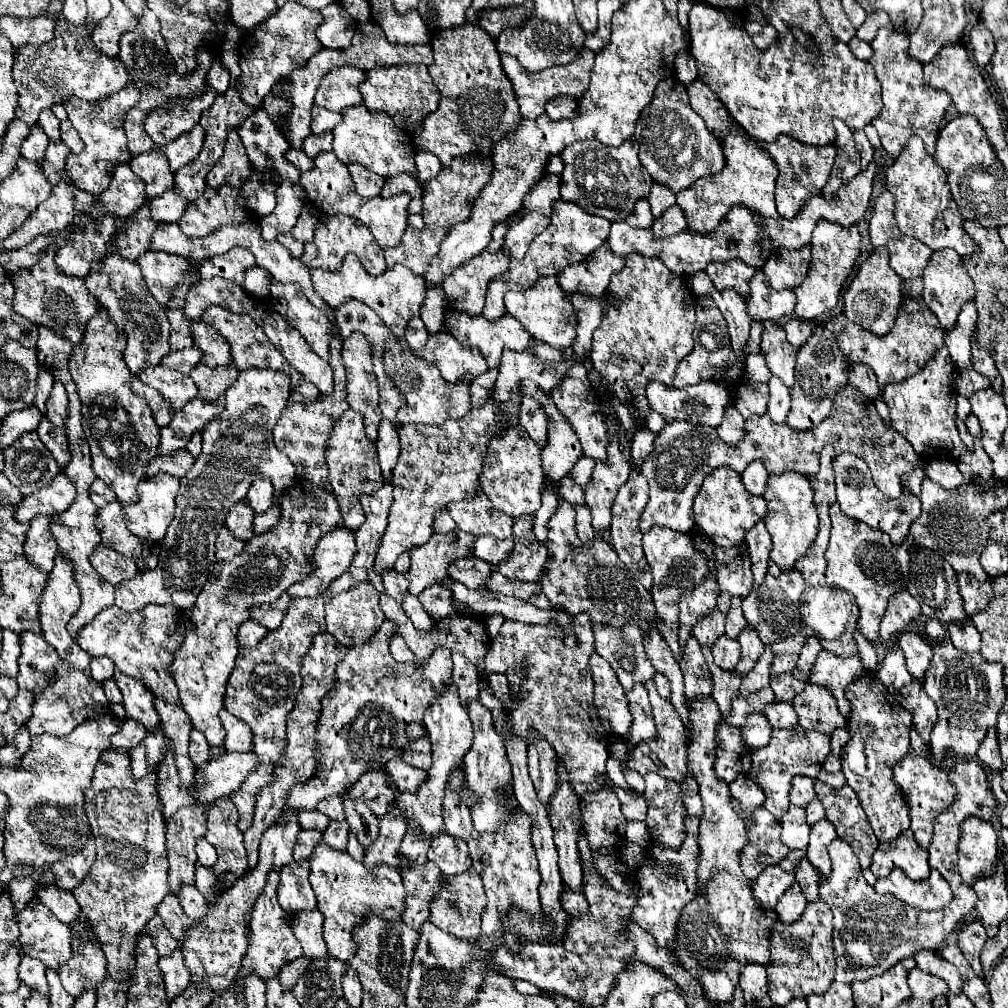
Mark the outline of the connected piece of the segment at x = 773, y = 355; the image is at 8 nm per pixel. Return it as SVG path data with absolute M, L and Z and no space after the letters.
M762 321L762 325L764 325L764 331L760 339L760 353L764 355L770 373L780 377L786 383L786 387L792 387L796 349L788 343L782 325L774 321Z

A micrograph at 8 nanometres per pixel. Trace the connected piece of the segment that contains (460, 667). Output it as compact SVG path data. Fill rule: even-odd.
M452 653L452 659L454 659L452 679L458 685L458 693L462 697L462 703L466 705L466 701L472 701L480 693L478 671L462 653Z

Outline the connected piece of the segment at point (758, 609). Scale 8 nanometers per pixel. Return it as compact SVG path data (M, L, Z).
M792 569L792 571L782 571L778 577L766 575L764 583L750 591L750 595L742 601L742 611L748 621L748 625L758 633L762 643L778 643L786 637L792 637L800 629L800 593L804 591L804 579L802 575Z

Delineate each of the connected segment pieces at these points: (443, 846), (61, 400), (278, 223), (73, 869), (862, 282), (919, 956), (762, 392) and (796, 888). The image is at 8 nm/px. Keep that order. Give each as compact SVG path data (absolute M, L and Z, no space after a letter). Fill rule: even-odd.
M444 831L432 839L432 845L428 849L428 859L434 861L444 875L458 875L470 867L468 843L450 837Z
M54 379L52 393L46 399L46 417L54 425L62 425L66 419L66 389L60 379Z
M282 181L276 197L278 197L278 203L274 211L262 217L260 221L262 237L266 237L266 241L274 241L276 235L290 231L296 225L296 219L308 201L306 191L300 185L294 185L290 181Z
M90 835L88 843L82 851L52 865L54 873L58 875L58 885L62 889L72 891L78 885L78 881L82 881L82 877L86 877L86 873L90 873L94 857L96 857L96 847L94 847L94 837Z
M872 253L860 267L858 275L850 283L848 291L844 293L844 315L848 321L858 323L860 327L868 329L874 335L886 335L896 317L898 309L902 305L902 279L890 269L888 265L888 253Z
M920 949L914 953L914 961L924 973L930 973L930 975L944 979L952 993L962 993L962 977L960 977L958 969L954 969L954 965L944 961L938 953Z
M742 381L742 385L736 391L734 405L744 419L752 415L764 415L768 405L768 383Z
M794 881L792 887L780 897L778 905L776 905L776 913L778 919L782 923L790 923L790 921L798 921L798 917L802 915L802 909L806 909L808 901L806 897L802 897L802 889L800 885Z

